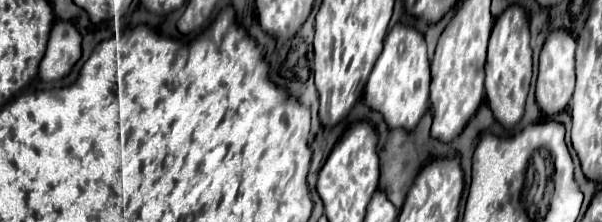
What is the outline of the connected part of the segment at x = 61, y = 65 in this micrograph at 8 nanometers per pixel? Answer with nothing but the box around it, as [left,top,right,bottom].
[38,19,81,82]

